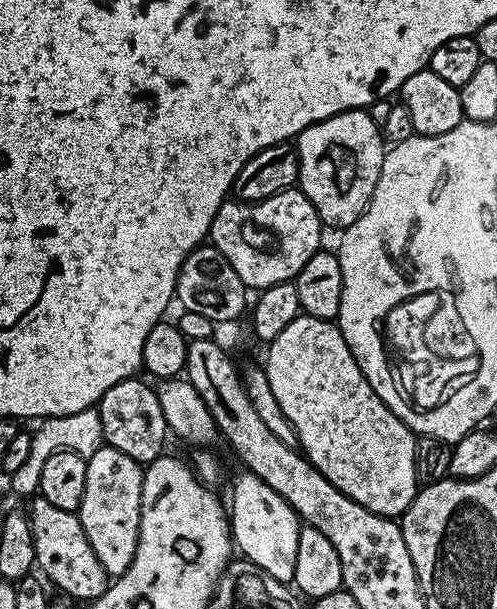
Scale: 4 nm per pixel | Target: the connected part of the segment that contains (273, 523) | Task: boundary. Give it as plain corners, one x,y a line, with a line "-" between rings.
242,472
231,486
231,506
229,502
229,521
233,546
239,550
246,561
251,562
260,574
273,576
273,580
284,584
295,581
297,572
297,540
301,529
301,519
295,509
269,484
265,484
257,475

